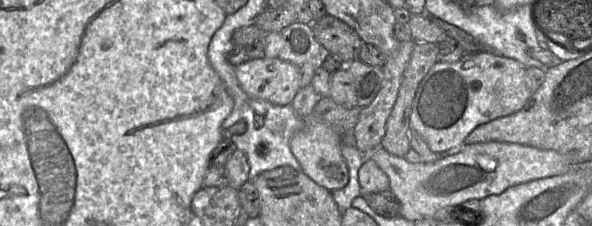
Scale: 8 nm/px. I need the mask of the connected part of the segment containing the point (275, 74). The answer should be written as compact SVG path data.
M279 57L250 59L235 67L235 74L247 95L279 106L292 105L297 91L301 88L300 67Z

